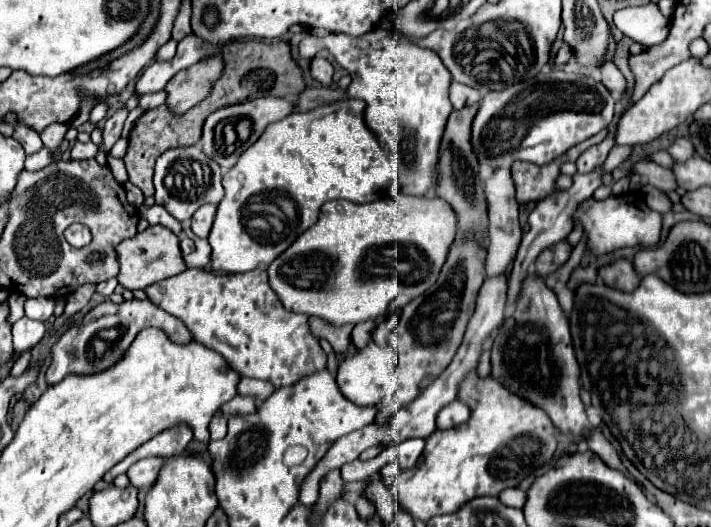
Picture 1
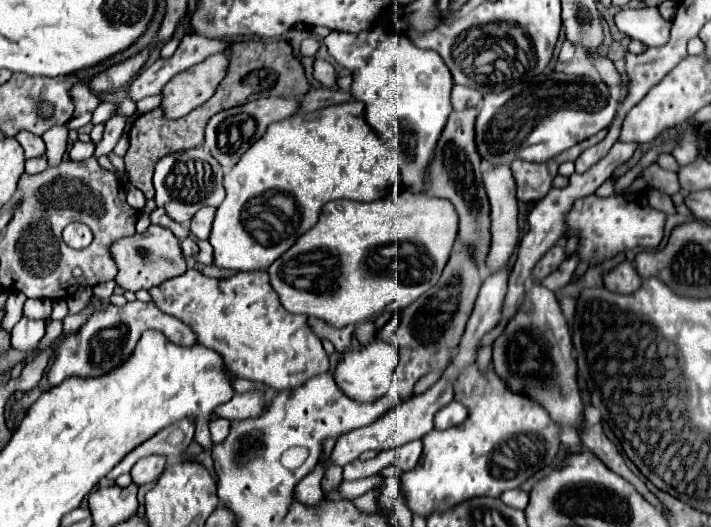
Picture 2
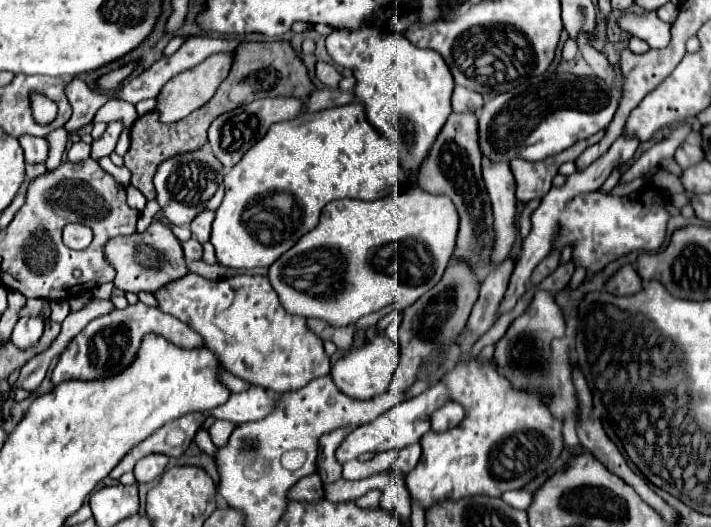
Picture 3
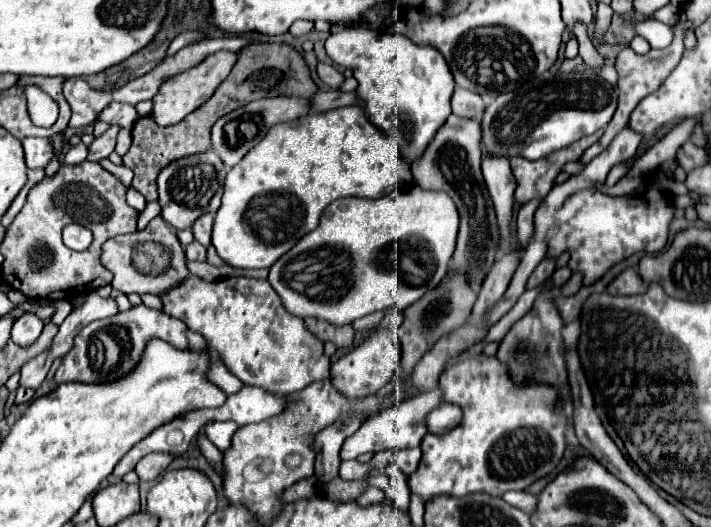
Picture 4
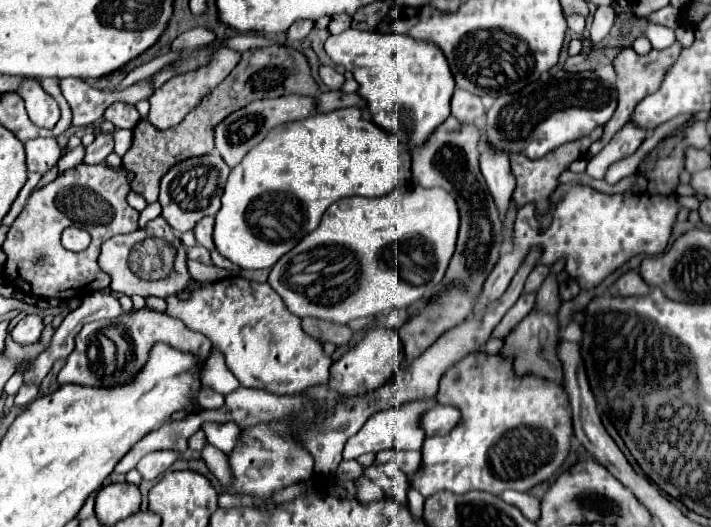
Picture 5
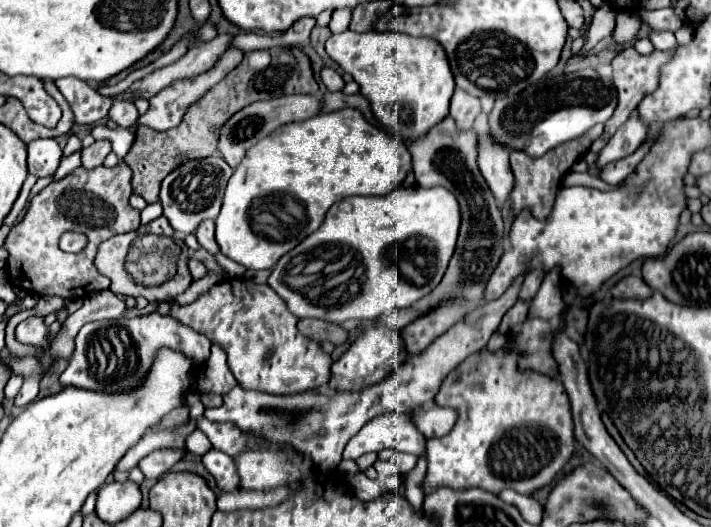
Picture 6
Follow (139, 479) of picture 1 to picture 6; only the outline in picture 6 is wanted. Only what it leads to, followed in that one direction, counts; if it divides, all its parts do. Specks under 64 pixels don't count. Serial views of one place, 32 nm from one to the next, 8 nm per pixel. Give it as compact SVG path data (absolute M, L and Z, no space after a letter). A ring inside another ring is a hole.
M160 448L146 458L140 460L140 470L146 478L160 478L164 472L168 472L180 458L184 456L184 450L180 448Z

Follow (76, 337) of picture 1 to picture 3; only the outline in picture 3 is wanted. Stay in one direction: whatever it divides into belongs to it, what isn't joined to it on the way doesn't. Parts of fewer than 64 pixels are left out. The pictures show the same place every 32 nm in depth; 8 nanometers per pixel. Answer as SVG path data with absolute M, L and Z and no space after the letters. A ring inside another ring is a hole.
M142 302L128 306L126 310L114 310L108 316L96 318L92 320L66 348L66 352L62 352L58 366L54 368L52 374L52 382L60 384L66 380L100 380L100 378L108 378L114 376L116 372L122 372L122 368L126 368L126 364L130 364L136 358L136 352L140 348L140 342L144 336L148 334L158 334L162 338L166 338L168 342L172 342L174 346L180 348L198 348L204 346L202 338L184 322L180 322L178 318L172 318L170 314L160 312L158 308L150 308ZM108 344L118 348L118 356L116 360L110 356L110 348Z

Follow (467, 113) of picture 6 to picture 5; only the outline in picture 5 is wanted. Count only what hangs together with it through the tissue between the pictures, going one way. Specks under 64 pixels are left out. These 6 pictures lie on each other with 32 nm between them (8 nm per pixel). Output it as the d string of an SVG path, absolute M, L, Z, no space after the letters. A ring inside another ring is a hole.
M456 88L452 96L452 116L456 116L456 120L462 124L472 124L480 114L484 114L480 98L464 92L462 88Z

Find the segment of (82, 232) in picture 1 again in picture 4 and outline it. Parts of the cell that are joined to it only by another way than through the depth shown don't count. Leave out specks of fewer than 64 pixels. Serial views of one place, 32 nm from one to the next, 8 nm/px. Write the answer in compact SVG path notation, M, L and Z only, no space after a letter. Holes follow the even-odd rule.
M68 226L62 232L62 242L70 250L84 250L92 242L92 234L88 234L82 226Z

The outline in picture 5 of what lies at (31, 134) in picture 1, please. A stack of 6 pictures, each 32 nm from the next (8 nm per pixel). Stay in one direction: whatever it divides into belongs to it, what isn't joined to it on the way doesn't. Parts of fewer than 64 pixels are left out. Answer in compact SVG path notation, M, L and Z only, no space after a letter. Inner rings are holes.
M44 138L44 140L28 140L26 144L26 164L30 172L40 172L46 174L48 170L52 170L60 156L62 150L56 142L56 138Z

